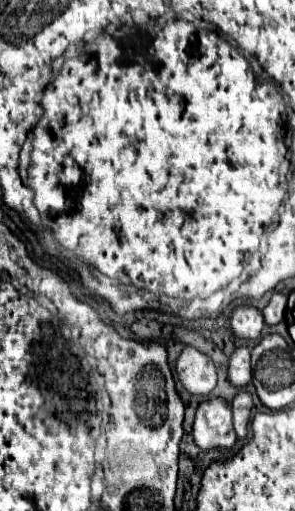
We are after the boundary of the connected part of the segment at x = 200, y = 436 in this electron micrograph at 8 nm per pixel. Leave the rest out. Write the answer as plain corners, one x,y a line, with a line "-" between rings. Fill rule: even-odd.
222,399
206,401
198,407
194,419
194,443
202,451
210,449
232,449
236,443
236,433
232,427
230,405

